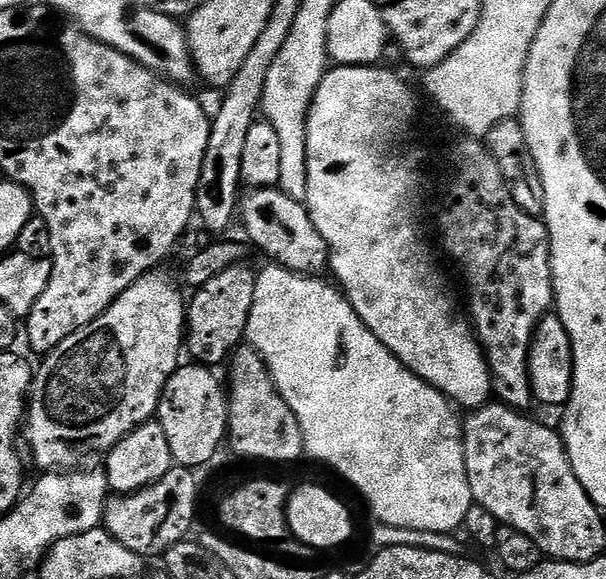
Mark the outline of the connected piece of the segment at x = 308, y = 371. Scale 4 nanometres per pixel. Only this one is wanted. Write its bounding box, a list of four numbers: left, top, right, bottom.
[246,266,472,556]

